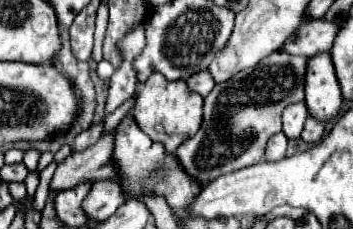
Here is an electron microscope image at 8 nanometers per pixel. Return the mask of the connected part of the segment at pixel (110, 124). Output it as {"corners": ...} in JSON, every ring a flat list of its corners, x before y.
{"corners":[[131,96,127,102,125,102,125,106,123,108,117,108,113,114,109,114,107,118,105,118,105,128,103,128,103,134,109,134,109,132,113,132,115,128,117,128,117,124,131,112,131,108,135,106,135,96]]}

